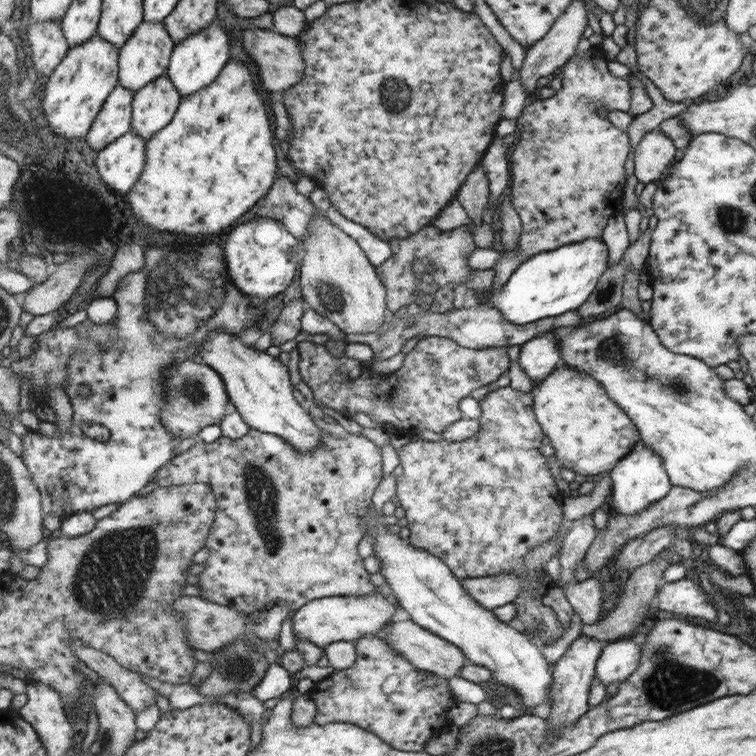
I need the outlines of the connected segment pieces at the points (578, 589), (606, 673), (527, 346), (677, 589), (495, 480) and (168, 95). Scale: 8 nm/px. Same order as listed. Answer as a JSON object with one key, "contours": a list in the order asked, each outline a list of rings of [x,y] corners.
{"contours":[[[[596,577],[570,582],[564,589],[564,596],[583,624],[597,622],[601,612],[601,584]]],[[[629,638],[603,644],[594,668],[595,679],[604,686],[623,682],[640,661],[640,646]]],[[[551,330],[520,345],[517,361],[534,385],[553,372],[559,358],[558,338],[554,330]]],[[[683,577],[672,582],[660,582],[655,596],[659,610],[687,619],[695,617],[716,622],[716,610],[710,605],[709,596],[691,579]]],[[[510,386],[491,391],[478,402],[481,415],[478,418],[480,430],[471,438],[461,442],[410,441],[397,450],[396,454],[401,474],[396,477],[395,498],[397,505],[403,509],[403,516],[409,529],[408,539],[415,548],[425,549],[439,557],[460,580],[473,577],[493,576],[501,573],[530,574],[528,585],[516,596],[513,603],[516,616],[510,623],[520,632],[537,633],[541,646],[549,645],[553,638],[561,634],[557,618],[549,607],[543,606],[534,592],[543,582],[538,582],[545,573],[524,570],[523,559],[526,552],[539,543],[547,543],[557,533],[563,515],[561,512],[561,496],[557,496],[557,486],[547,468],[547,460],[539,452],[539,444],[543,440],[543,431],[537,426],[537,418],[533,418],[531,404],[523,406],[521,400],[511,400]]],[[[165,74],[141,88],[134,96],[132,130],[148,142],[173,119],[182,102],[182,94]]]]}

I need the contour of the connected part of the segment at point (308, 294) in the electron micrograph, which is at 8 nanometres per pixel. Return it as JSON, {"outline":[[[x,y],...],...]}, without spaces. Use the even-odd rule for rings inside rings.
{"outline":[[[325,213],[310,222],[308,234],[303,241],[305,256],[300,268],[301,293],[308,308],[335,322],[346,334],[377,331],[385,321],[383,314],[388,311],[386,290],[377,270],[363,256],[362,248]]]}

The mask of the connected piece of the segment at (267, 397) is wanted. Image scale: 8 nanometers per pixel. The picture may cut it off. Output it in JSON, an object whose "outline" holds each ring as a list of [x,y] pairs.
{"outline":[[[216,328],[210,338],[202,342],[199,359],[219,372],[225,381],[232,409],[238,410],[252,429],[280,436],[299,452],[311,452],[320,447],[322,430],[307,413],[306,404],[295,400],[289,368],[277,357],[245,346],[237,334]]]}

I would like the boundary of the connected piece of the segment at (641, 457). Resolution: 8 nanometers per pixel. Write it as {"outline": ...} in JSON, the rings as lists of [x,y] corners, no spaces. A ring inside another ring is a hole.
{"outline":[[[642,445],[636,446],[625,458],[617,462],[617,466],[607,473],[612,482],[612,487],[610,488],[610,496],[612,498],[610,513],[619,516],[633,516],[648,504],[665,496],[672,487],[663,468],[660,454]]]}

